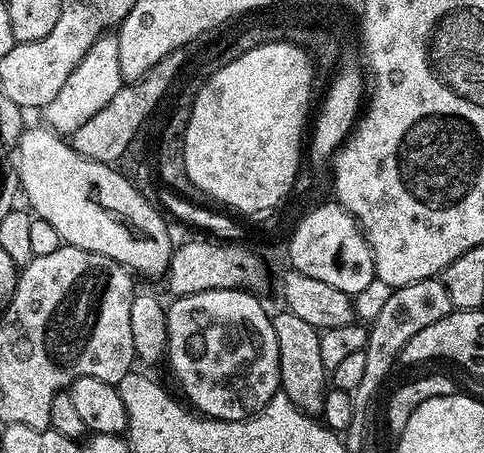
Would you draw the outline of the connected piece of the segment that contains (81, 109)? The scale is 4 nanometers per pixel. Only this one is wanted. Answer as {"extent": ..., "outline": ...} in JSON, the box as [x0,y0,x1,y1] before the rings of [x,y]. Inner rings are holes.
{"extent":[42,34,123,135],"outline":[[[103,34],[103,37],[85,53],[84,59],[80,61],[75,71],[68,75],[64,86],[57,92],[56,98],[42,110],[42,116],[45,119],[43,122],[60,135],[73,134],[75,128],[83,126],[88,119],[92,119],[97,111],[107,106],[116,92],[123,87],[119,41],[115,34]]]}

